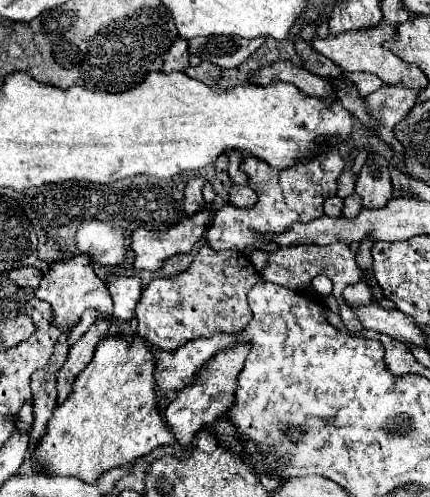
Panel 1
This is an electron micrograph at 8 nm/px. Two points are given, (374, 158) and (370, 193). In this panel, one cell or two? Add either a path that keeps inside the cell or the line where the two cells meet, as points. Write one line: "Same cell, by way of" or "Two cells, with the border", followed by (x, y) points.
Same cell, by way of (366, 181)

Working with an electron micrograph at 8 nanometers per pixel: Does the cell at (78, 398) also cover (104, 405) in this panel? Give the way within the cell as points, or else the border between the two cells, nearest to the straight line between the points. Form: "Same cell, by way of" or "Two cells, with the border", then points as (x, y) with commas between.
Same cell, by way of (91, 412)

